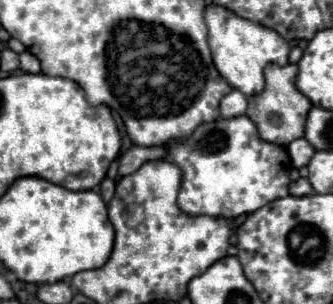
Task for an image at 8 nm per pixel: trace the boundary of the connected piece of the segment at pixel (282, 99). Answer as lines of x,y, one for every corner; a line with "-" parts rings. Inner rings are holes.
269,64
265,68
265,90
257,96
249,98
249,108
247,116
255,122
261,140
277,144
277,146
287,146
293,140
303,136
305,130
305,120
311,108
311,102
307,96
303,96
295,88
295,76
297,76
297,66
287,64
287,66
275,66

